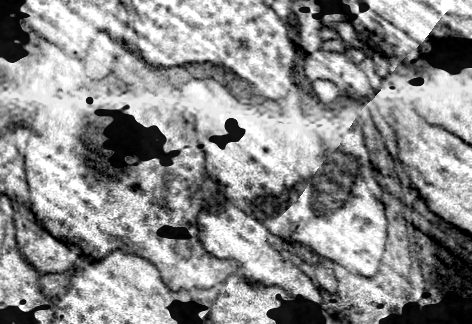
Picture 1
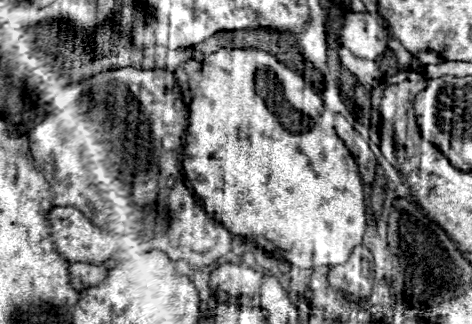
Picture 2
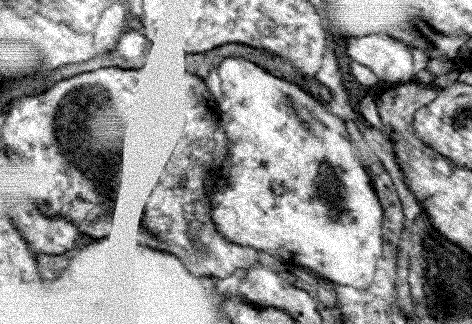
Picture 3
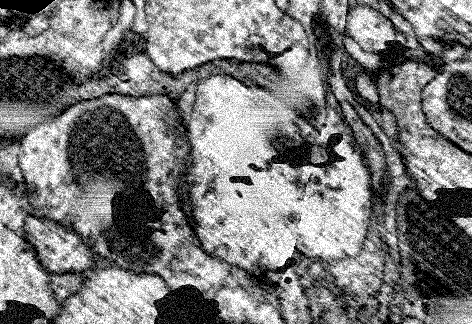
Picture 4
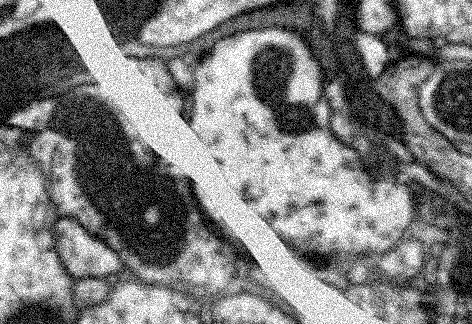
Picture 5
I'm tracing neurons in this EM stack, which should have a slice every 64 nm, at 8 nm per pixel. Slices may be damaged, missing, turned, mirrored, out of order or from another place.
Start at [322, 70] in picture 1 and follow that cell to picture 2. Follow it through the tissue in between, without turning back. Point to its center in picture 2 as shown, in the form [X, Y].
[364, 35]

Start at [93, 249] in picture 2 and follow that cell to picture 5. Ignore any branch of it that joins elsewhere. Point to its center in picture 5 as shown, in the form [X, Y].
[83, 258]

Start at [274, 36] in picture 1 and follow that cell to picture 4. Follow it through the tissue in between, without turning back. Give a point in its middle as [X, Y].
[232, 16]

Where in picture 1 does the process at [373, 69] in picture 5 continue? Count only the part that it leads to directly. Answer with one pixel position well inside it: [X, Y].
[327, 93]

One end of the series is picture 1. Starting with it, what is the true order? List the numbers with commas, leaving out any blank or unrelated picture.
1, 3, 4, 2, 5

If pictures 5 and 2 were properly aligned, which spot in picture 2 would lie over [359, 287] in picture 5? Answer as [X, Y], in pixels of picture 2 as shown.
[320, 291]

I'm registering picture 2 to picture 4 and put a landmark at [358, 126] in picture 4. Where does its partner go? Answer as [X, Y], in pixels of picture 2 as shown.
[347, 138]

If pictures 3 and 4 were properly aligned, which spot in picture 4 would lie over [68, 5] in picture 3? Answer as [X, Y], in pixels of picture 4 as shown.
[72, 27]

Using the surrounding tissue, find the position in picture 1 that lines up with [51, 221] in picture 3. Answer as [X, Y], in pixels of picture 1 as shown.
[61, 240]

